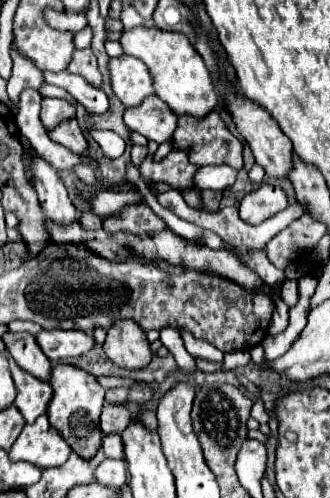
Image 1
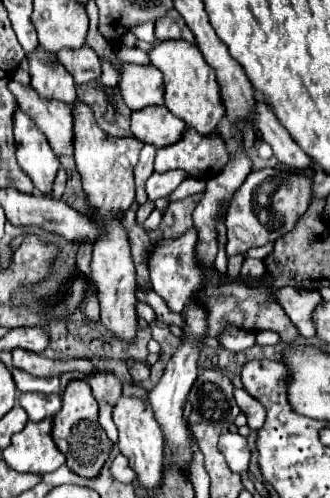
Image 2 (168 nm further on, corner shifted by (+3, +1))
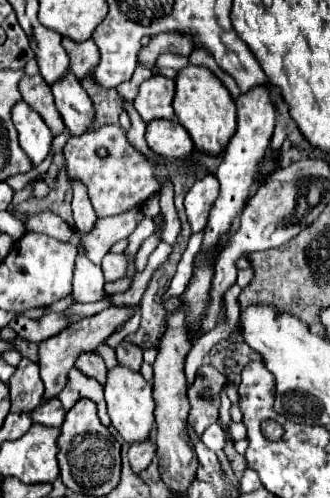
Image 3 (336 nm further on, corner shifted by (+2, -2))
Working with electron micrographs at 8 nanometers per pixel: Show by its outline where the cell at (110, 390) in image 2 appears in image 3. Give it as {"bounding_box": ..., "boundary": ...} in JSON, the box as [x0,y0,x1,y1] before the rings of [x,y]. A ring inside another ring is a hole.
{"bounding_box":[74,353,108,385],"boundary":[[[82,353],[74,365],[78,371],[86,373],[88,377],[94,377],[100,385],[106,383],[106,375],[108,375],[108,369],[102,361],[102,357],[98,357],[96,353]]]}

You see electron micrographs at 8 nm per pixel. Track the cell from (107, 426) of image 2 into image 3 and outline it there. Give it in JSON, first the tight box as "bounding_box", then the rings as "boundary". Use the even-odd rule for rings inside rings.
{"bounding_box":[58,369,110,427],"boundary":[[[72,369],[68,373],[68,383],[62,389],[62,393],[58,395],[58,399],[62,401],[62,405],[66,409],[70,409],[82,397],[92,399],[98,405],[98,417],[100,417],[102,425],[110,427],[110,419],[106,413],[106,401],[104,401],[104,387],[98,381],[94,381],[92,377],[82,375],[78,369]]]}

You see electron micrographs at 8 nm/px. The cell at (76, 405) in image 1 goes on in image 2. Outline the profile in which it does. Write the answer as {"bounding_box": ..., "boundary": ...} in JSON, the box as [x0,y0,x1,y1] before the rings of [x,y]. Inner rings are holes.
{"bounding_box":[53,380,113,478],"boundary":[[[73,380],[63,394],[63,408],[53,418],[53,440],[57,448],[67,458],[67,468],[73,470],[81,478],[97,478],[103,464],[107,462],[113,442],[107,438],[105,430],[97,420],[97,400],[93,398],[89,384],[85,380]]]}

